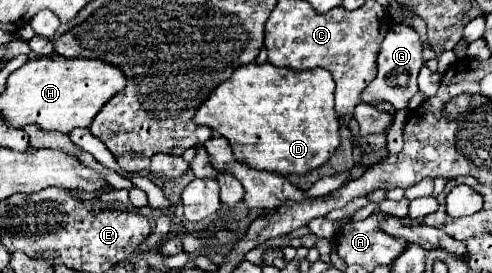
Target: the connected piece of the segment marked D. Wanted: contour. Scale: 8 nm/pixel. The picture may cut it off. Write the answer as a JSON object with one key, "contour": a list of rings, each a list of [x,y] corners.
{"contour":[[[246,64],[222,82],[192,118],[224,136],[238,162],[282,176],[308,174],[326,164],[340,146],[340,120],[334,110],[334,80],[328,70],[288,70],[272,64]]]}

